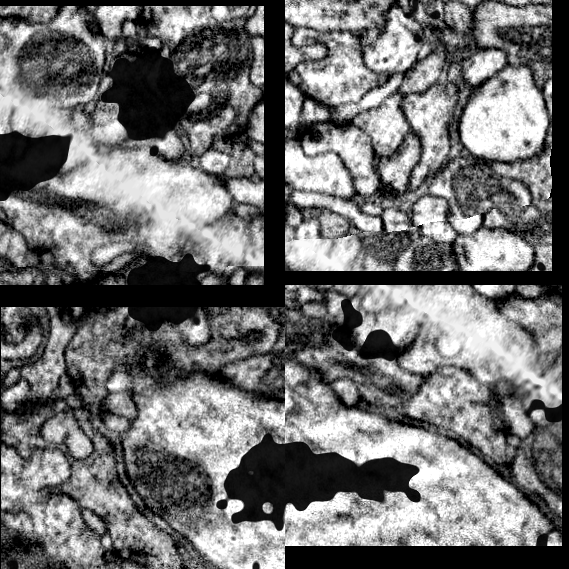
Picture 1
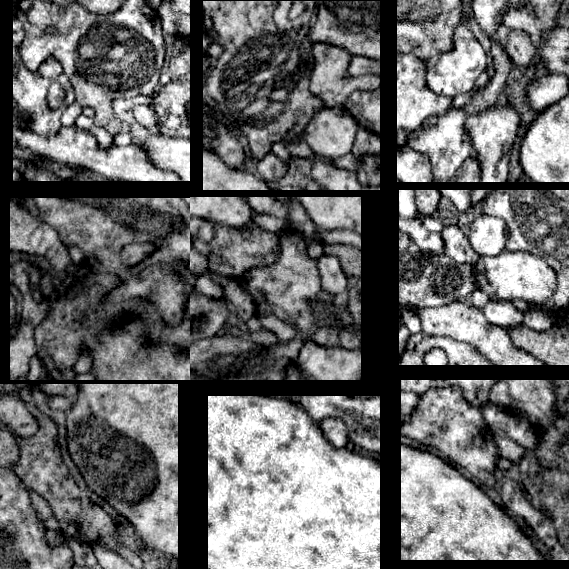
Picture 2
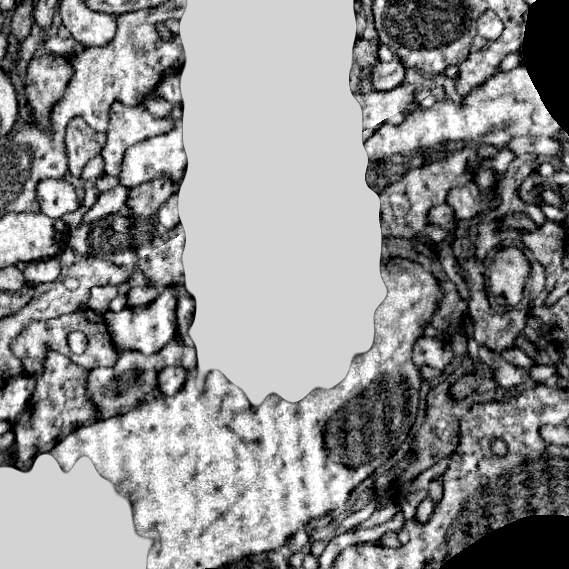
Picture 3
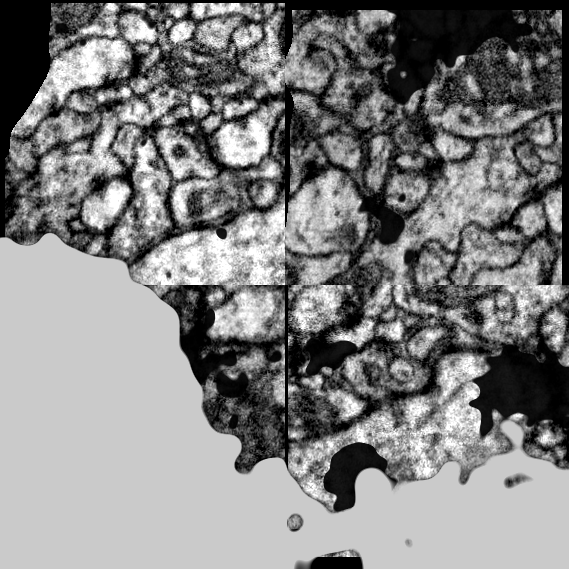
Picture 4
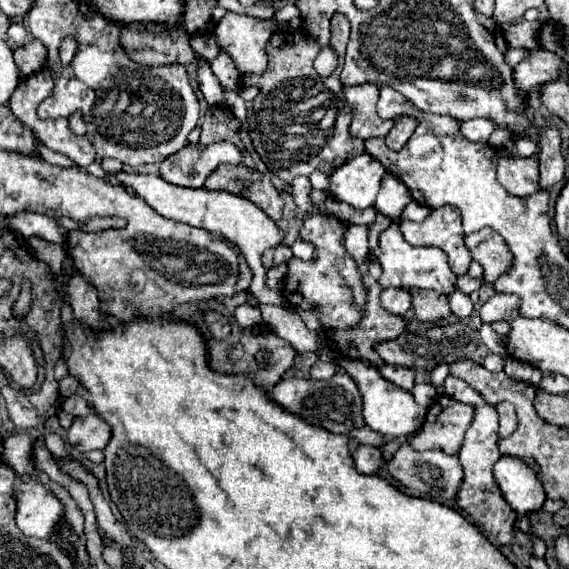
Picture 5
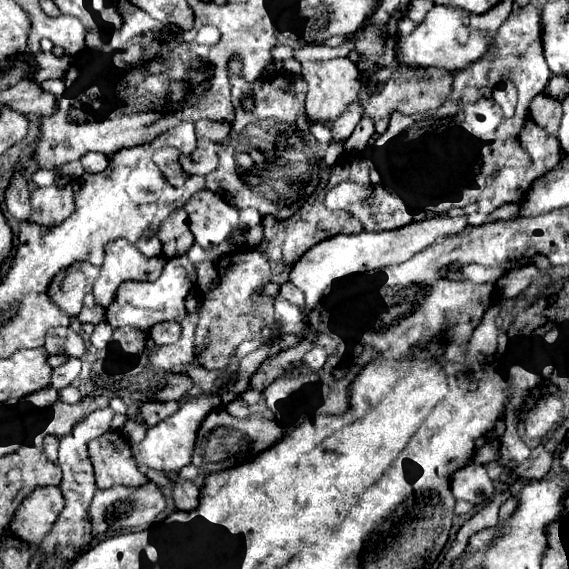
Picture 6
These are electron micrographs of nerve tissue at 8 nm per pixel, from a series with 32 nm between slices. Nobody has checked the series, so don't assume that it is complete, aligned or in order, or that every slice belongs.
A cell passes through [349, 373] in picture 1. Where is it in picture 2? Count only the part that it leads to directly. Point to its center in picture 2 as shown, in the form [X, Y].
[371, 426]

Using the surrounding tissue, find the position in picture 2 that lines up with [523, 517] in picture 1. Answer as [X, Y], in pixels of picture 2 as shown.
[509, 538]

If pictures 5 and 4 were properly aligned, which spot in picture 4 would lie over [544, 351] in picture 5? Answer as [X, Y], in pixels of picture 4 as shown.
[93, 71]

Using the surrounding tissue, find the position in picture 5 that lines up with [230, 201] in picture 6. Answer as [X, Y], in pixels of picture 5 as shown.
[339, 163]

